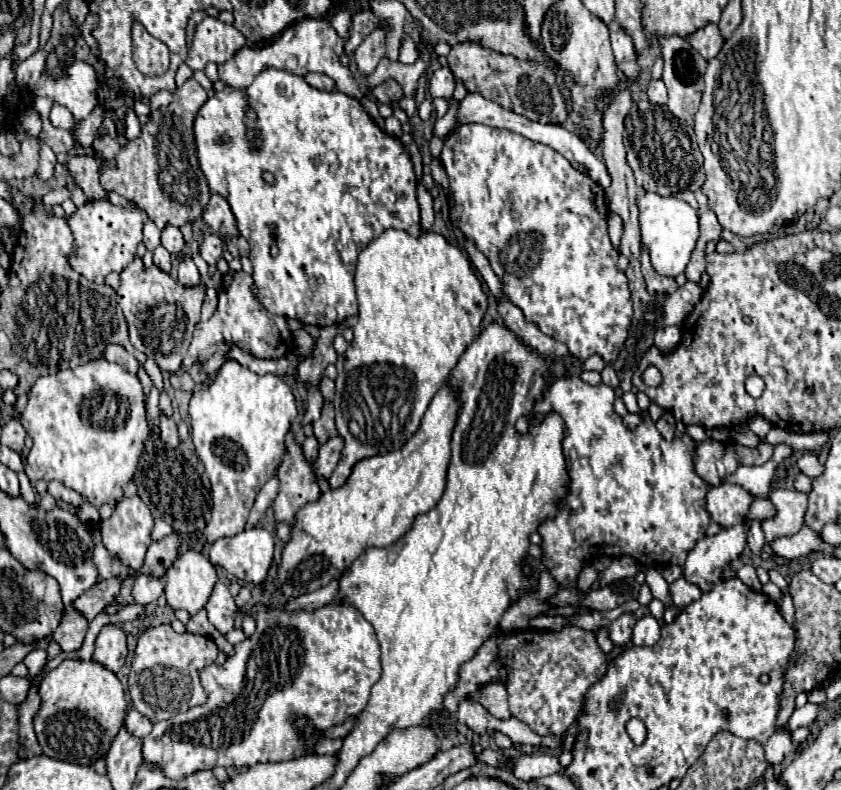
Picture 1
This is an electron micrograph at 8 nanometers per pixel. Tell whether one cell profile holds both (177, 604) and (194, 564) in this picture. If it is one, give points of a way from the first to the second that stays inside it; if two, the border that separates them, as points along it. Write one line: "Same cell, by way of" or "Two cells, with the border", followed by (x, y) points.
Same cell, by way of (189, 577)

